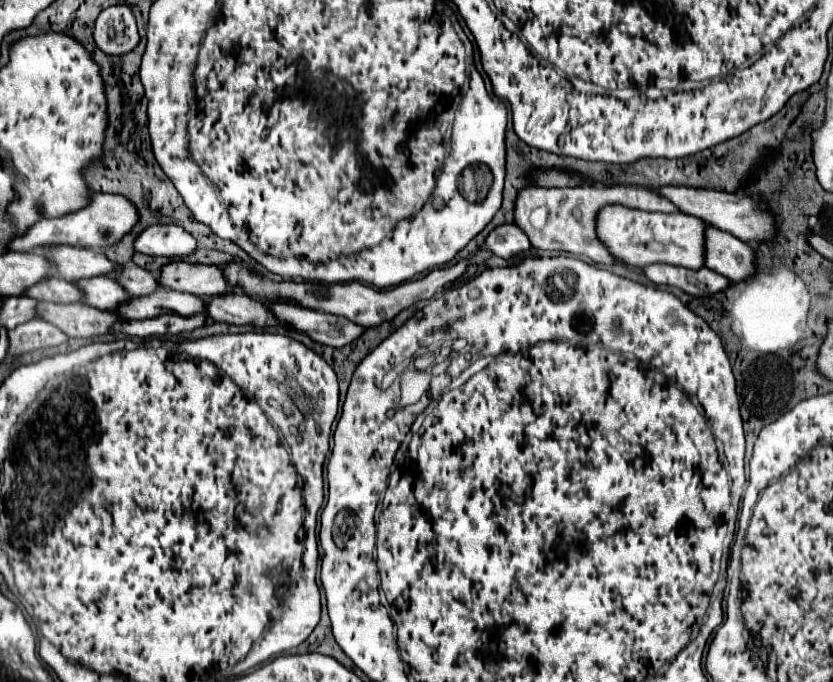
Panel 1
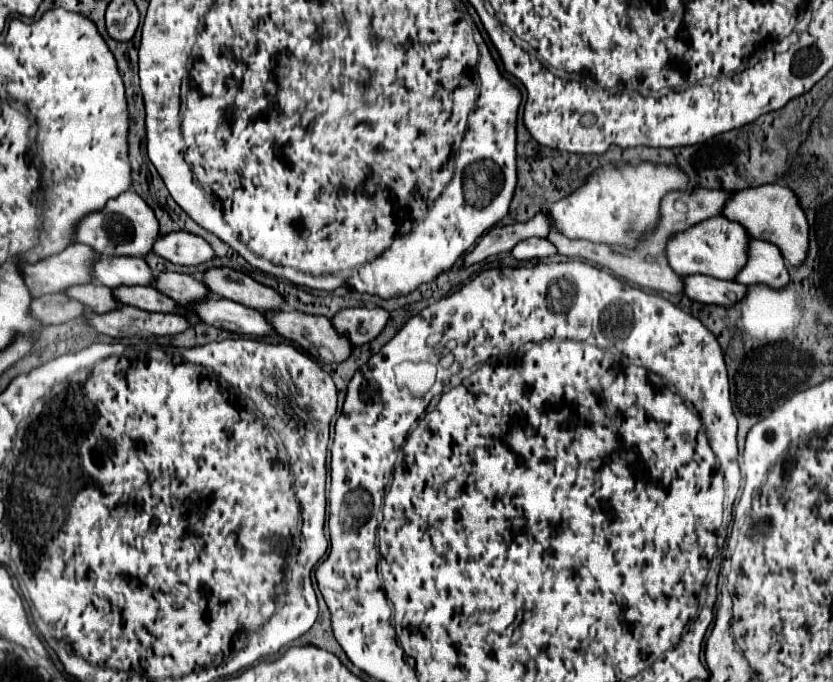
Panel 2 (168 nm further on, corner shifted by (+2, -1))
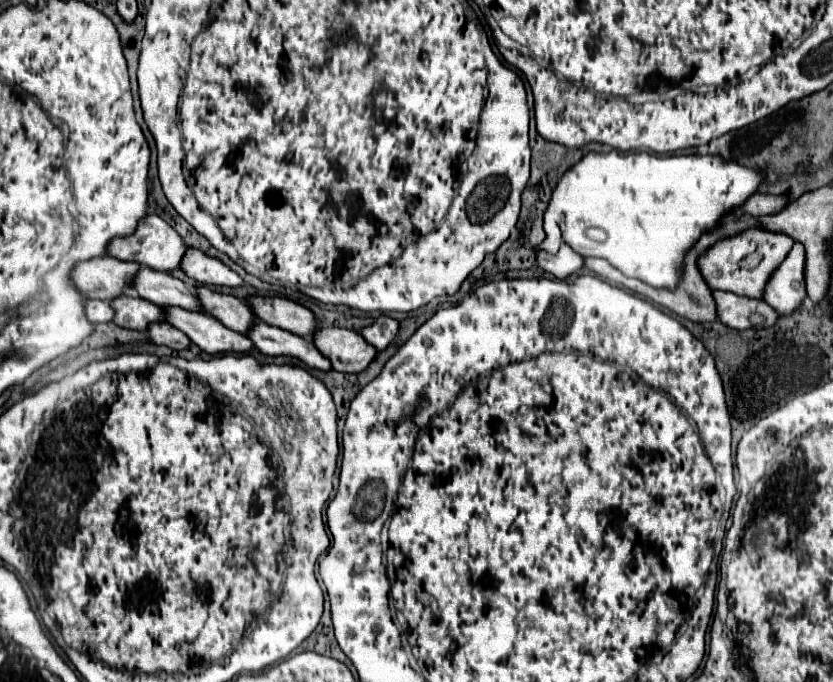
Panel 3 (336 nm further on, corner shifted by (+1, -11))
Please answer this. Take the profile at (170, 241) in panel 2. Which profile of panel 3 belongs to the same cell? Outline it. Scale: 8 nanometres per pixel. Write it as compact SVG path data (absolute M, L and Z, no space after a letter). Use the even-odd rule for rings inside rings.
M188 248L186 258L182 260L182 270L186 272L186 276L194 278L200 284L214 284L214 286L242 286L242 278L230 270L226 264L222 264L216 258L206 256L204 252L196 250L196 248Z

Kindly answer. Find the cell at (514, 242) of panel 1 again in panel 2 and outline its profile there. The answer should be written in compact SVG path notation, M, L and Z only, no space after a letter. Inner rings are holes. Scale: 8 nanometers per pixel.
M529 238L521 240L517 248L511 250L511 256L515 260L531 260L531 258L547 258L555 256L557 252L553 250L553 244L549 244L545 238Z

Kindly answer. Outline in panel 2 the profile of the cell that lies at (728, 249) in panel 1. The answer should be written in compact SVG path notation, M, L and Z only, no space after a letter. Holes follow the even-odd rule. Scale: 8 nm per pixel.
M751 240L747 264L739 270L735 280L743 286L767 284L769 288L783 288L789 284L789 272L777 246L763 240Z

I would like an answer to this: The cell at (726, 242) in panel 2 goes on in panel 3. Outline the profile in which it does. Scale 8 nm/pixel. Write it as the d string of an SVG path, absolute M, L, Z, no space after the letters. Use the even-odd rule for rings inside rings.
M762 228L746 230L734 238L720 240L700 256L700 270L714 290L726 290L748 298L762 298L772 272L792 250L794 240L788 234L778 234Z

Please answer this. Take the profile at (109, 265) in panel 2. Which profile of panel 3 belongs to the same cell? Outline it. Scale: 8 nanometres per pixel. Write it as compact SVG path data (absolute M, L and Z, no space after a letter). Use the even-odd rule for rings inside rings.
M142 266L136 274L132 290L158 306L178 306L192 312L202 312L202 304L192 288L168 272L158 272Z

